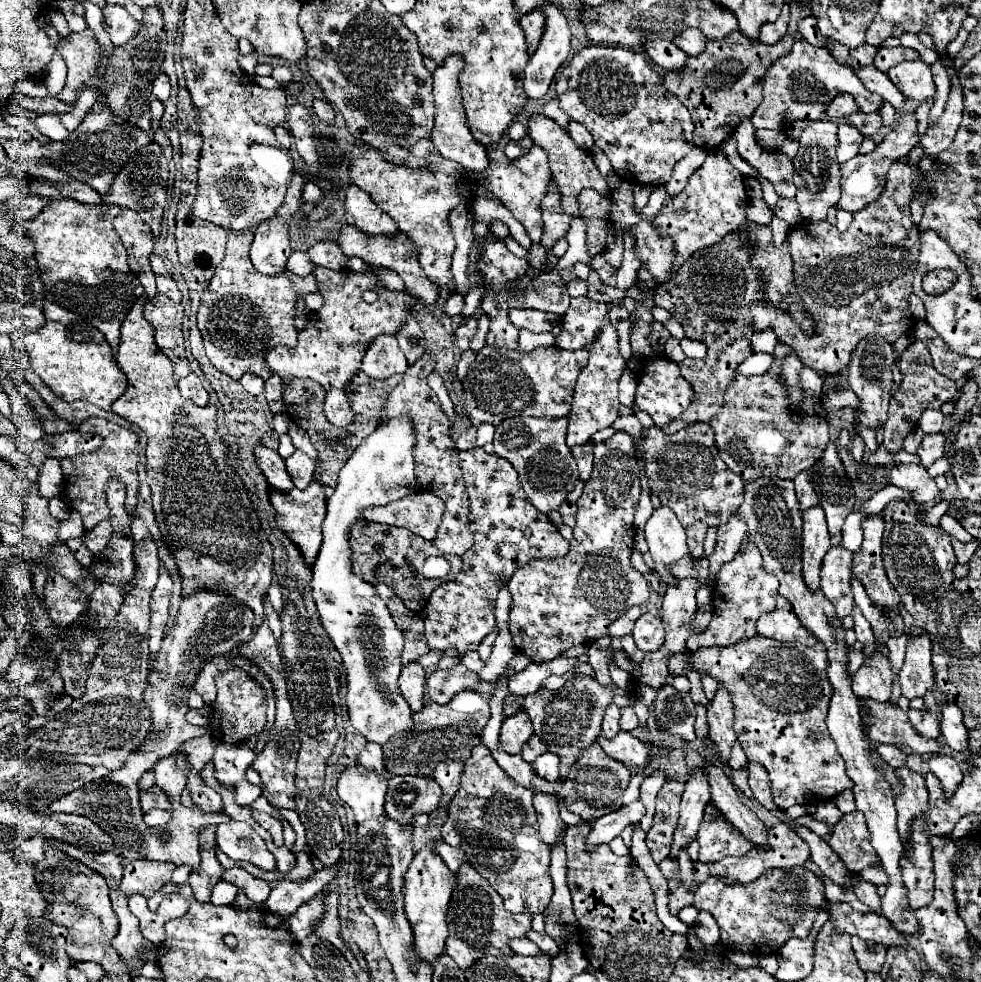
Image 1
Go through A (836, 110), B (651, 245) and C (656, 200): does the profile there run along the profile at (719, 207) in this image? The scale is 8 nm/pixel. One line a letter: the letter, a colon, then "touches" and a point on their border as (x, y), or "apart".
A: apart
B: touches (672, 244)
C: touches (660, 209)

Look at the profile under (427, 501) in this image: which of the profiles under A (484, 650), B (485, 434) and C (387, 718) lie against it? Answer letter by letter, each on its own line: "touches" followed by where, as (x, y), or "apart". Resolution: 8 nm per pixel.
A: apart
B: apart
C: touches (388, 503)

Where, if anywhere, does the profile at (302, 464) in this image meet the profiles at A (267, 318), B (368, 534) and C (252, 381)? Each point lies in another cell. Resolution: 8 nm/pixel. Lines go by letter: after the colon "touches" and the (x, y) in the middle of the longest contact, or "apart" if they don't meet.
A: apart
B: apart
C: apart

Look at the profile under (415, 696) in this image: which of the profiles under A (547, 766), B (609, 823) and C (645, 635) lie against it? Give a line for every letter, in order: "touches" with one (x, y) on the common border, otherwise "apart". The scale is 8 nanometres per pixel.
A: apart
B: apart
C: apart

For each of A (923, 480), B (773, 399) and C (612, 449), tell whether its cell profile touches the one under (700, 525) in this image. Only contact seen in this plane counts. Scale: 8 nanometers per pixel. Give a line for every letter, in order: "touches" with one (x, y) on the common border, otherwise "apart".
A: apart
B: touches (721, 457)
C: touches (628, 436)

